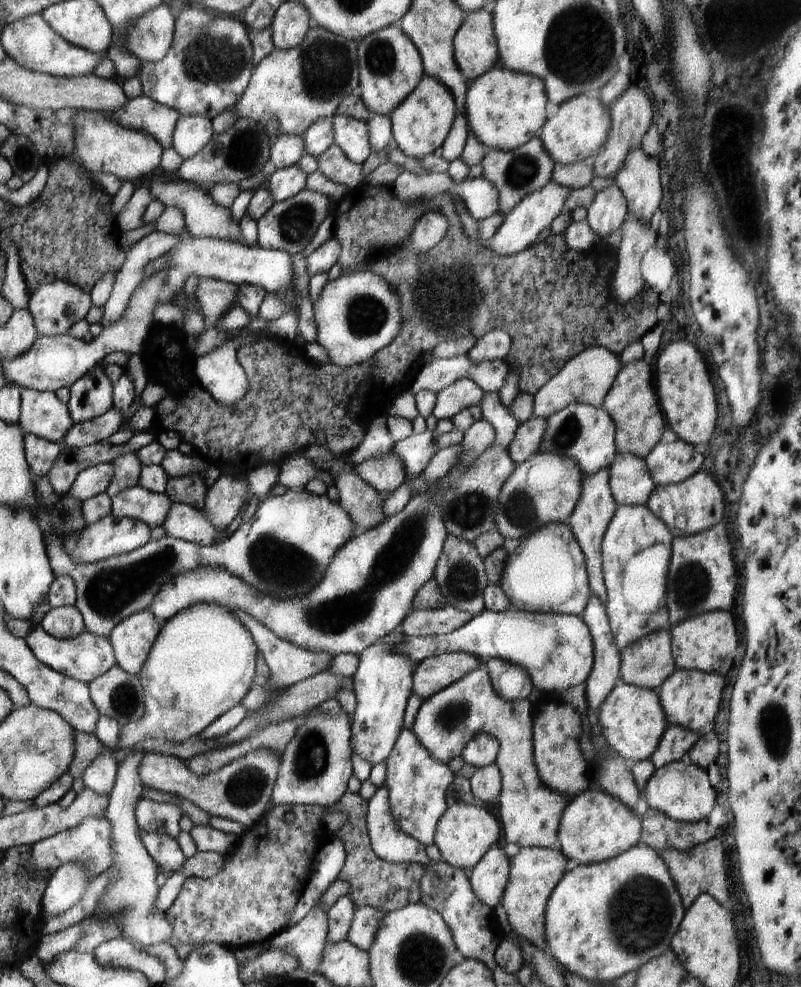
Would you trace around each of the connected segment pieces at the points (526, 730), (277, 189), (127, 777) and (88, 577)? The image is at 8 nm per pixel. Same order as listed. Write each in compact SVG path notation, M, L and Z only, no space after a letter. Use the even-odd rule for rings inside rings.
M481 666L422 701L410 730L430 752L430 756L446 766L452 759L462 756L464 746L478 732L493 735L500 742L495 763L504 774L497 803L506 842L512 842L520 848L558 849L559 826L570 800L546 788L538 776L534 764L532 709L530 699L504 700L494 690L487 669Z
M299 164L286 168L271 169L269 171L268 186L275 201L282 202L286 198L296 196L306 186L306 172L300 170Z
M142 751L129 753L123 761L117 764L117 775L111 792L105 816L112 824L112 850L113 858L110 865L114 870L114 880L106 886L104 898L100 900L96 908L96 916L102 914L122 914L122 933L124 937L138 942L140 946L152 946L152 944L168 943L172 934L172 924L164 916L165 912L156 912L156 896L159 888L156 884L158 867L150 858L142 840L138 840L138 828L134 818L134 806L142 797L142 782L138 776L140 760L144 758Z
M274 464L261 465L247 474L250 493L257 498L258 508L252 518L235 526L229 537L217 543L215 548L164 535L158 540L150 539L128 554L78 564L72 562L56 534L44 532L44 540L48 540L48 560L51 560L55 575L70 576L78 587L74 605L83 616L85 629L94 636L110 638L116 624L132 614L148 610L166 582L196 570L198 566L226 570L274 598L296 598L316 588L326 576L326 568L334 554L355 537L352 518L339 501L330 500L326 494L316 496L305 488L289 490L280 496L272 494L278 475L279 468Z

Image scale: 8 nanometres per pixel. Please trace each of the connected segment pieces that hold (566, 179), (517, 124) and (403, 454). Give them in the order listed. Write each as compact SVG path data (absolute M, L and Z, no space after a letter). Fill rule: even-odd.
M595 155L586 158L586 160L574 162L574 164L554 163L551 180L572 189L587 187L595 177L593 173L594 162Z
M497 65L473 80L472 86L468 87L464 115L478 142L490 149L510 151L540 134L549 119L546 116L548 101L541 79Z
M428 427L424 434L412 434L396 442L392 452L397 453L404 462L406 476L418 476L424 470L432 454L436 454L434 431Z

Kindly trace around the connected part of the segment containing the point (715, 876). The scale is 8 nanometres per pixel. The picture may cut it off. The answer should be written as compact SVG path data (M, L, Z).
M721 834L711 838L706 844L698 844L690 850L680 852L676 849L666 849L660 852L662 860L668 866L668 872L674 880L674 886L682 898L685 910L700 894L712 895L721 905L728 898L728 884L726 884L726 870L724 864L724 839Z

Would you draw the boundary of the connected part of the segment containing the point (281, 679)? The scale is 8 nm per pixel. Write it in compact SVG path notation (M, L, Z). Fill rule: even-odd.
M236 610L234 614L246 627L246 630L250 631L257 649L264 657L271 672L266 684L262 684L262 686L252 686L248 694L242 699L242 702L240 702L246 710L256 710L258 705L264 704L264 702L272 696L274 690L284 690L297 682L312 678L315 674L330 670L330 664L332 664L332 658L334 658L334 656L330 656L330 654L326 654L326 652L312 652L312 650L306 650L306 648L302 648L302 646L296 646L296 644L278 638L274 632L266 628L264 624L258 622L256 618L252 618L250 614L246 614L244 610Z

